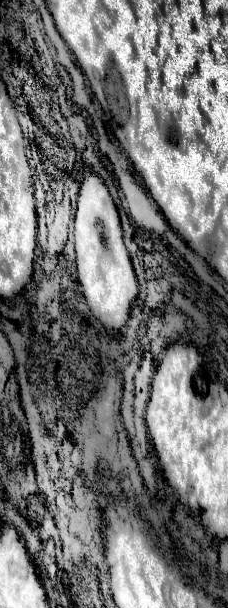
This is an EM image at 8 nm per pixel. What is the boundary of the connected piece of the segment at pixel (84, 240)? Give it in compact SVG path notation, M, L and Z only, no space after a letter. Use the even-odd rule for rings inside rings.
M88 173L80 185L74 221L74 245L78 281L82 285L82 295L86 297L86 303L92 309L92 315L100 323L104 323L106 329L120 331L128 319L130 305L138 295L138 283L130 263L130 255L124 247L118 209L104 179L96 173Z

